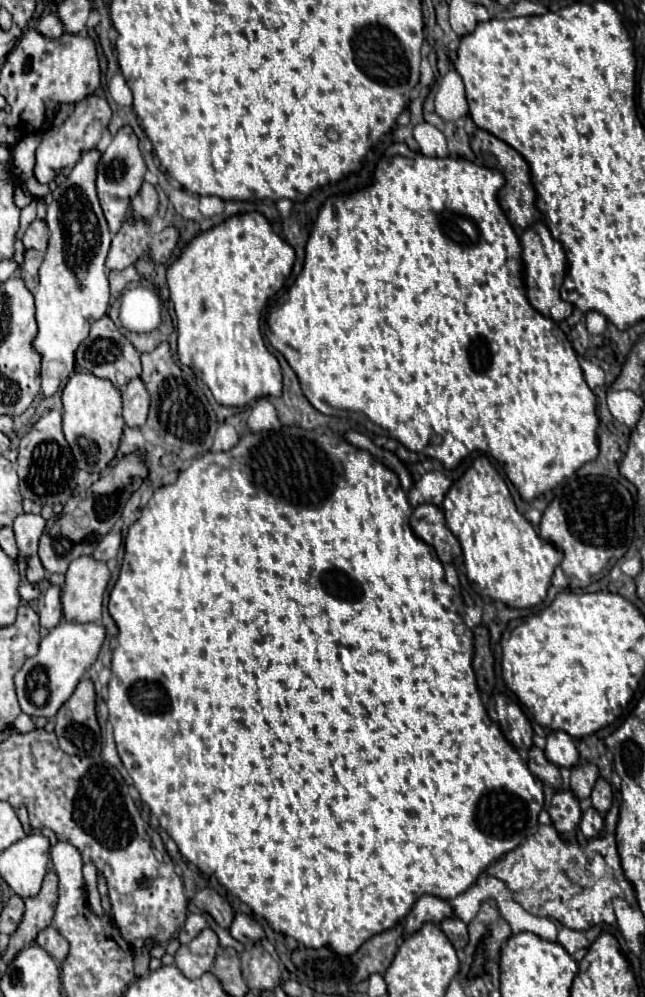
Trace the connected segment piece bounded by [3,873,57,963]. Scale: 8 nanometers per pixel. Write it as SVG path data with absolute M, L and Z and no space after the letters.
M47 873L39 895L33 899L25 899L23 921L17 927L17 931L9 937L9 945L3 951L5 963L11 963L23 947L27 947L35 941L35 937L41 929L51 925L55 905L57 905L57 877L55 877L55 873Z

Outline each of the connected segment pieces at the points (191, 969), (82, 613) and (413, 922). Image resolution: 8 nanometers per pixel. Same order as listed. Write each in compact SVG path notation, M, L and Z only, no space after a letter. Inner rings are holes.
M211 927L203 929L191 943L181 945L175 955L175 965L189 979L197 979L213 967L219 939Z
M93 557L71 561L61 587L61 605L65 621L99 623L103 593L109 585L109 569Z
M423 895L419 897L419 901L413 905L413 909L405 919L405 933L407 935L415 933L427 921L439 925L441 919L447 919L447 917L455 917L455 913L451 913L449 901L443 901L441 897Z

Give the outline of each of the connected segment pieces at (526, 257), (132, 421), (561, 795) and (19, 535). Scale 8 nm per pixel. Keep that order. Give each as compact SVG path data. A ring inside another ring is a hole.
M537 223L523 233L521 247L523 247L523 265L525 265L525 293L527 293L529 303L539 313L543 313L543 317L549 317L557 323L565 321L567 317L571 317L573 305L563 301L561 295L559 295L559 287L563 285L565 265L567 265L563 247L559 245L559 241L555 241L551 237L549 229L543 223Z
M131 379L123 391L123 417L127 427L137 429L145 425L149 411L149 395L141 379Z
M571 791L553 793L551 805L549 805L549 815L551 815L551 821L553 821L559 837L563 837L563 841L577 837L581 809L579 809L579 801L573 797Z
M21 513L15 519L13 531L15 531L17 547L19 547L19 559L17 561L27 561L33 553L37 553L39 537L41 537L43 529L45 529L45 519L41 515Z

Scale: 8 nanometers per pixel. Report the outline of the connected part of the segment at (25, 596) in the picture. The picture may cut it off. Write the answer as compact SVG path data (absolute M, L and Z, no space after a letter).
M29 582L21 584L18 588L19 595L23 601L30 602L40 595L40 590L36 585Z

